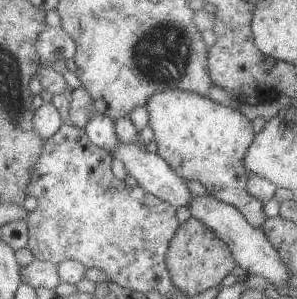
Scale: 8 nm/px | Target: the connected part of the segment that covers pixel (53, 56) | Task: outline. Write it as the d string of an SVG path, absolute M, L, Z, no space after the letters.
M61 25L48 26L38 42L36 50L42 59L43 65L51 67L57 60L74 60L77 54L77 43L74 38Z

